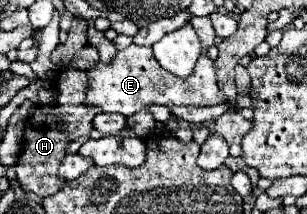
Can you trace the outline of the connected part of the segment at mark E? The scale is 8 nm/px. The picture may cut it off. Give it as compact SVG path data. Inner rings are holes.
M193 16L191 26L203 40L203 52L201 52L197 68L195 68L193 76L189 76L189 80L177 80L177 76L169 76L169 72L165 72L157 64L157 60L153 56L153 48L131 44L129 48L123 50L123 54L119 54L113 60L113 64L107 64L107 66L97 64L93 70L87 72L87 76L89 76L87 108L95 106L101 112L119 112L119 114L131 116L151 104L161 104L161 106L217 106L217 104L223 104L227 96L217 86L213 60L207 56L207 50L215 44L217 34L215 34L209 18Z

